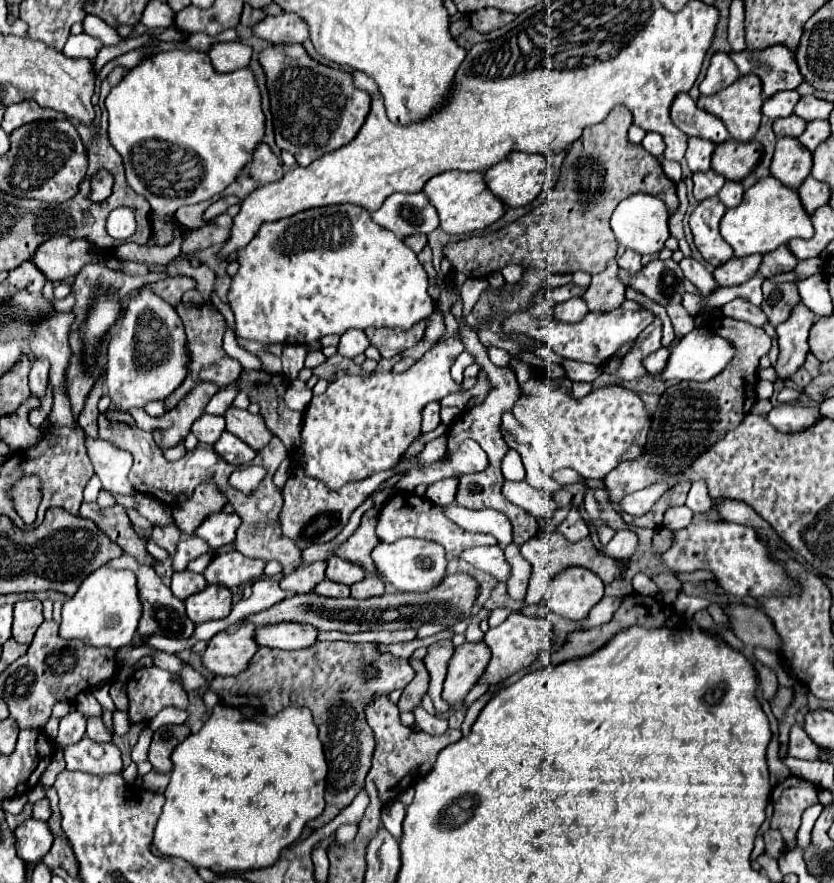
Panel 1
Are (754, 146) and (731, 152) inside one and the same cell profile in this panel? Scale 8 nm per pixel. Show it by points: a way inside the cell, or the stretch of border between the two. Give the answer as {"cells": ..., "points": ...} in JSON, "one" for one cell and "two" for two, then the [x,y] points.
{"cells":"one","points":[[735,156]]}

